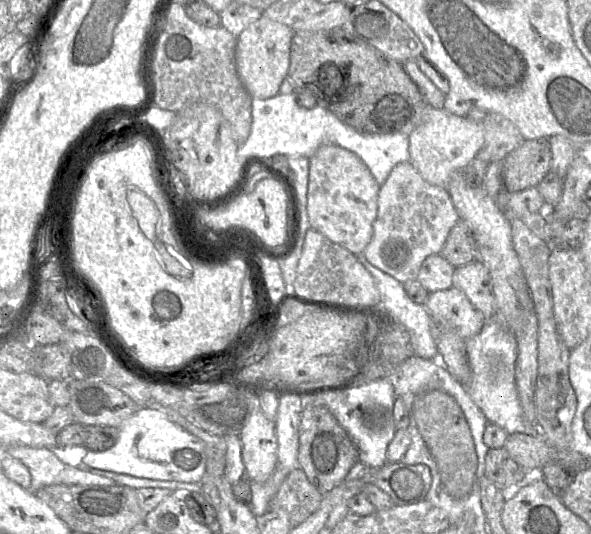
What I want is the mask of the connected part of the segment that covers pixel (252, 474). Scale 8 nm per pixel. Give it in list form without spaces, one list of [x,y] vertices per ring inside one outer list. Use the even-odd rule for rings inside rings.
[[[255,411],[239,436],[245,476],[251,482],[266,482],[278,466],[278,442],[274,422],[262,411]]]

